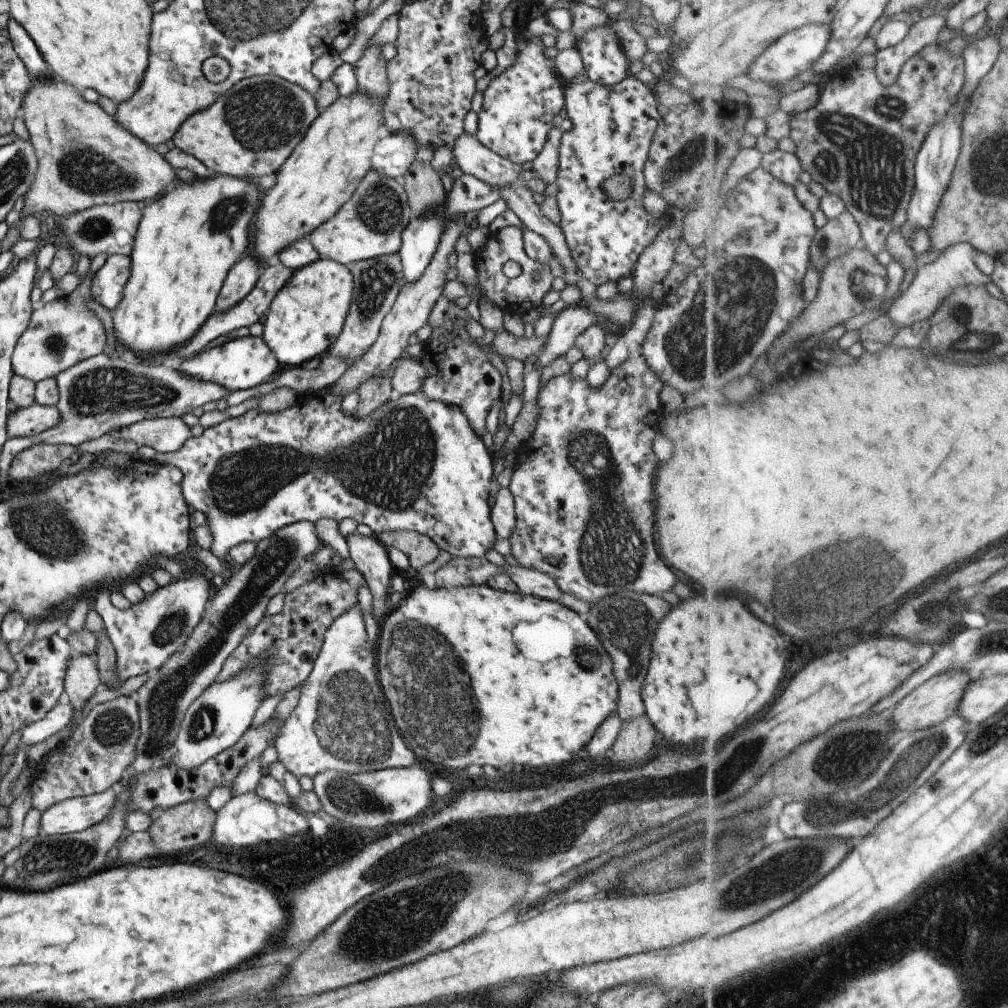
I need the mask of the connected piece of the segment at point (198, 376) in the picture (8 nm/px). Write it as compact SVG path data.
M249 335L243 338L236 337L199 355L189 354L180 360L178 365L178 372L182 375L201 381L203 386L217 384L229 393L245 391L264 384L274 378L279 371L278 363L265 347L261 336Z

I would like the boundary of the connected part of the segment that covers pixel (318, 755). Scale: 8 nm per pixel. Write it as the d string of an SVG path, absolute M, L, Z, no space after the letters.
M358 603L342 611L327 628L311 673L302 685L297 706L282 724L274 743L276 762L296 779L301 776L313 779L322 771L349 774L404 768L415 761L414 755L407 749L394 726L387 700L378 684L375 648L367 638L363 612Z

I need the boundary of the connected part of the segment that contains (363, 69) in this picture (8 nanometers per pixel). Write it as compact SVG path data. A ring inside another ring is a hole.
M381 47L367 48L359 60L354 63L358 90L370 97L371 101L383 97L388 88L384 68L386 61L379 57Z

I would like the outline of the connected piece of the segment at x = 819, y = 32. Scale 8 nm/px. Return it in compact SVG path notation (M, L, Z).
M809 23L802 28L785 34L765 50L765 53L751 66L748 76L753 81L775 84L790 81L801 72L810 70L827 51L832 38L831 23Z

